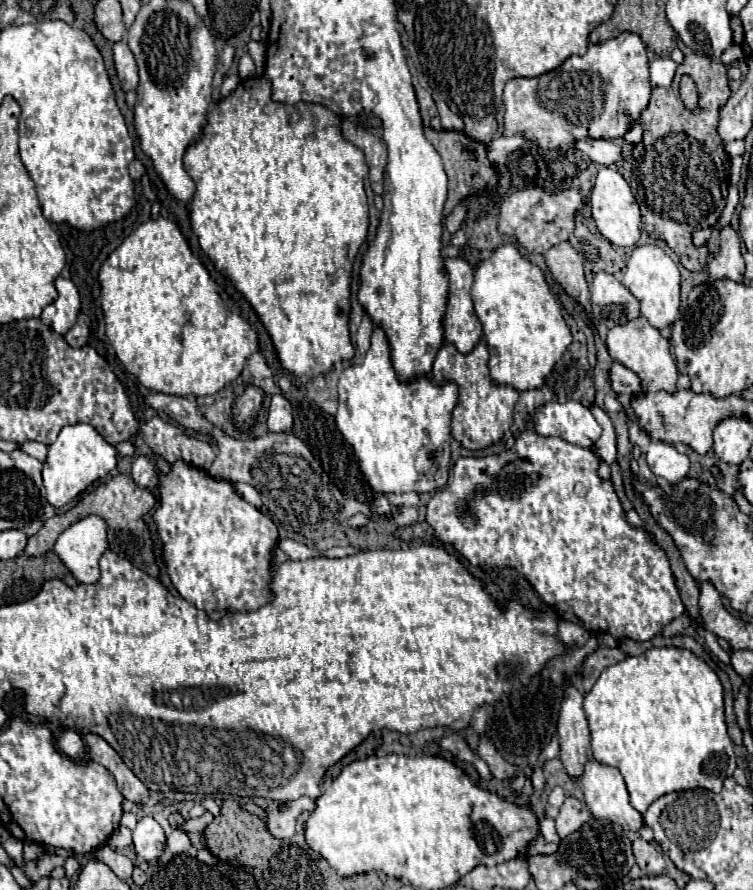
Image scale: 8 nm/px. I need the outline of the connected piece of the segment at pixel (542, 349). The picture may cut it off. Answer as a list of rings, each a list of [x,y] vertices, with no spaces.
[[[504,244],[478,264],[472,300],[484,328],[484,340],[490,348],[492,380],[510,384],[516,390],[540,388],[546,374],[572,342],[570,330],[562,318],[562,306],[552,294],[544,272],[524,258],[514,244]]]

